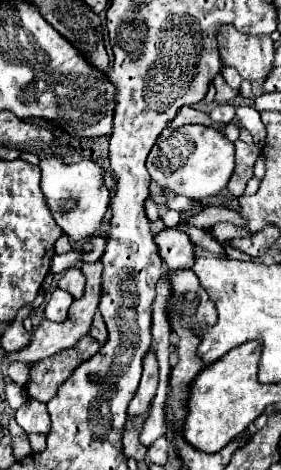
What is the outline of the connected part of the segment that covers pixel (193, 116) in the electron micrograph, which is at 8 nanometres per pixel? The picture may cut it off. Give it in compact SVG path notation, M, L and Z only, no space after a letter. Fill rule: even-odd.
M182 106L182 108L178 110L178 114L176 114L176 118L170 120L168 126L180 128L180 126L184 126L184 124L208 124L208 126L214 126L214 128L220 128L220 126L222 126L222 124L212 122L206 112L194 110L194 108L190 108L190 106Z

